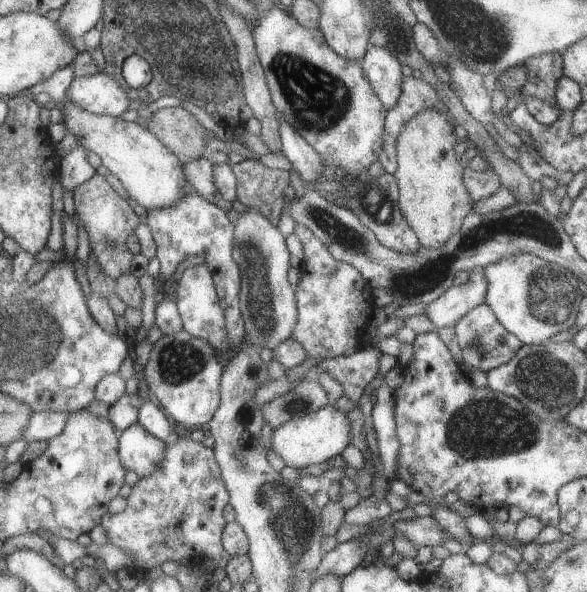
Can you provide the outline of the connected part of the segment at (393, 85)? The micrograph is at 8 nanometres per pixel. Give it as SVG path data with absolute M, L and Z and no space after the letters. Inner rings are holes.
M368 44L359 61L364 76L385 106L392 107L401 91L401 64L385 48Z

